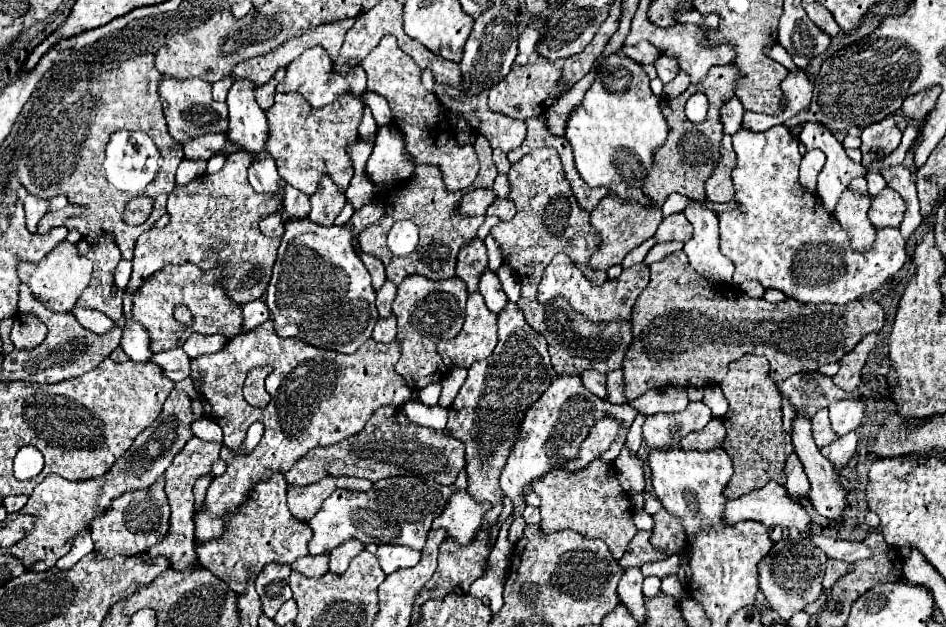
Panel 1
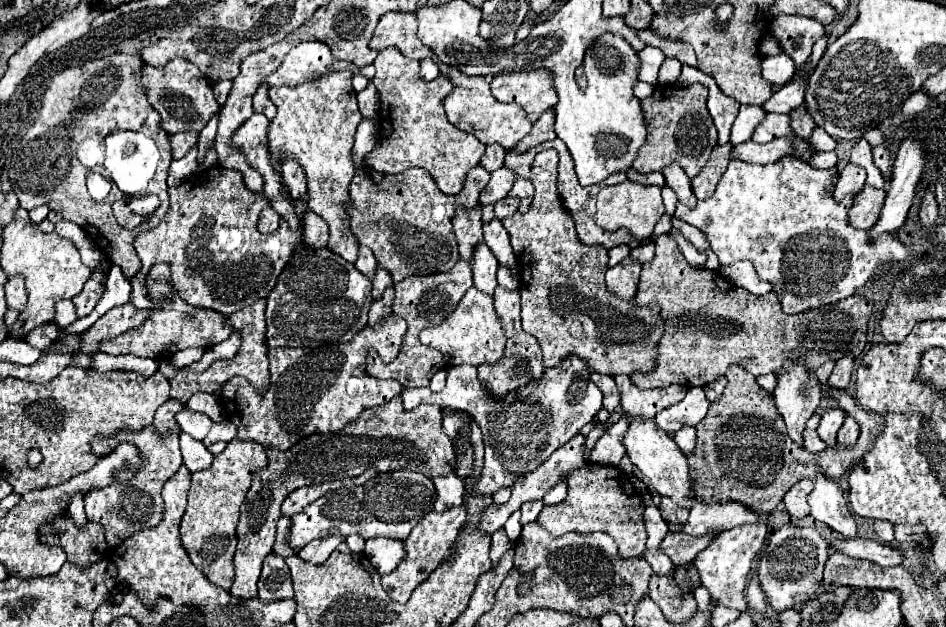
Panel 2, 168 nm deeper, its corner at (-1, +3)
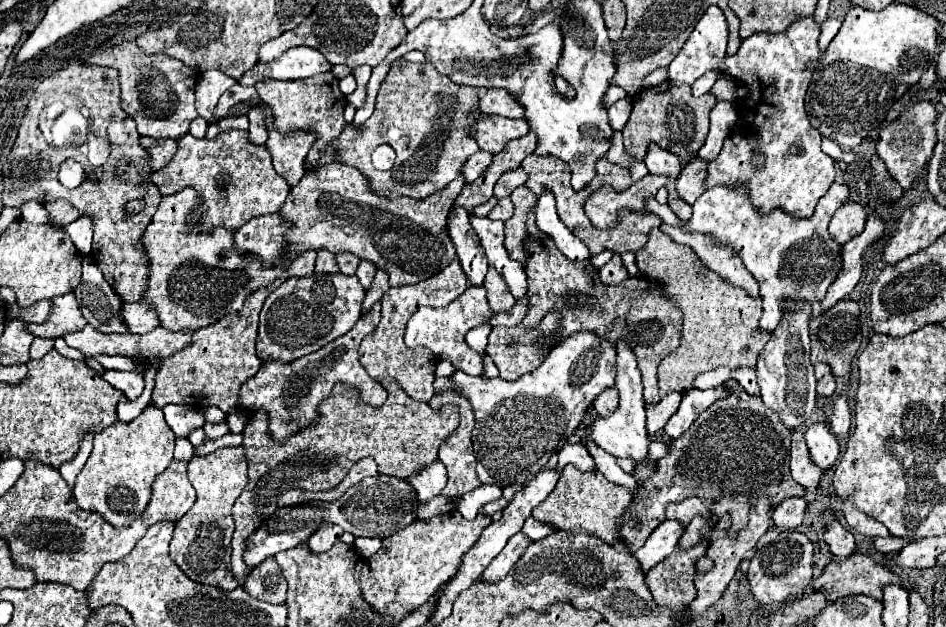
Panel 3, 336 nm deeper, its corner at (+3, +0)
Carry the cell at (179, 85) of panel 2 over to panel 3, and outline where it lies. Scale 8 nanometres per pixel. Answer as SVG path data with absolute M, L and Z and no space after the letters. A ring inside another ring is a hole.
M126 40L108 50L102 50L100 54L88 56L84 62L92 64L92 66L110 66L110 68L118 70L118 74L120 74L120 106L128 116L134 118L136 130L140 136L174 138L176 140L188 132L188 124L198 116L198 112L194 108L194 86L196 86L194 76L198 76L198 74L176 58L170 58L166 54L150 54L148 56L134 40L130 40L130 42Z

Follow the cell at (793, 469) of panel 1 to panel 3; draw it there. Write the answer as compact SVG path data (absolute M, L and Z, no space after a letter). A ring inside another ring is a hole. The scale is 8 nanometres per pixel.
M788 498L782 500L774 508L774 526L780 530L796 530L802 524L806 512L806 500L804 498Z

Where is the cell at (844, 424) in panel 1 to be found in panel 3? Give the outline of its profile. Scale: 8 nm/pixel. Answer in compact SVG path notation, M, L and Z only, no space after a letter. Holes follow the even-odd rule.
M812 424L806 434L804 434L808 452L810 452L810 460L820 468L820 470L830 470L840 454L840 446L838 440L834 438L834 434L824 426L824 424Z

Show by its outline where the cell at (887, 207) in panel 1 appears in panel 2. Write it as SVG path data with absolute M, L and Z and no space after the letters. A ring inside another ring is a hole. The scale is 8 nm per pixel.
M866 185L864 191L856 195L854 205L848 213L852 225L856 225L858 229L872 229L880 219L884 199L886 199L884 189L874 189L874 187Z

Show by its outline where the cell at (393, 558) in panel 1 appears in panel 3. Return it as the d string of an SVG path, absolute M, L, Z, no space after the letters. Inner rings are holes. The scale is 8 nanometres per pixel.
M356 538L354 542L356 542L356 550L358 550L364 558L372 556L372 552L376 552L376 550L380 548L380 538Z

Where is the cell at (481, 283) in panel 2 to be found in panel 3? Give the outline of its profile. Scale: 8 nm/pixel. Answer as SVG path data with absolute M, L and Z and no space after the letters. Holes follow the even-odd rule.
M454 206L448 214L448 234L456 248L456 256L460 260L460 266L470 280L470 284L480 286L484 280L484 272L488 270L488 260L484 256L484 250L480 248L480 240L476 232L470 228L466 208Z

